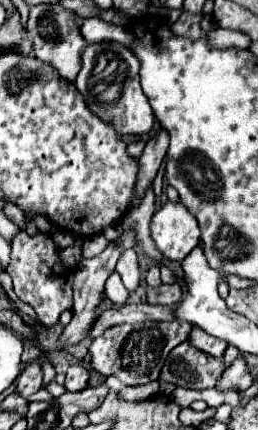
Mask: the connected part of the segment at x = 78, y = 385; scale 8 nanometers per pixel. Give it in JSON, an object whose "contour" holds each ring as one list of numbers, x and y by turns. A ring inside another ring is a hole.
{"contour":[[80,363,70,365,66,371,66,381,64,381,66,391,72,391,72,393,84,391,88,387,88,377,90,377,90,373,84,365,80,365]]}

